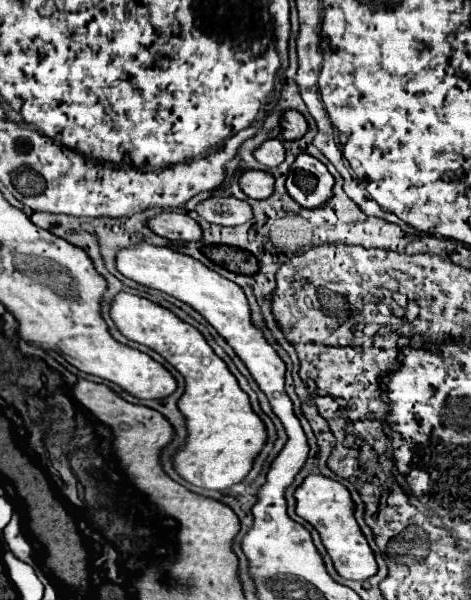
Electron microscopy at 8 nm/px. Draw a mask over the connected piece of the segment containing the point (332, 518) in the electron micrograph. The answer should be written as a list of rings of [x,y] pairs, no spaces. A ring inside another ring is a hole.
[[[310,474],[296,490],[296,512],[320,532],[322,544],[326,546],[334,568],[342,578],[366,580],[378,572],[374,552],[370,550],[368,540],[354,518],[354,502],[344,484],[322,474]]]

